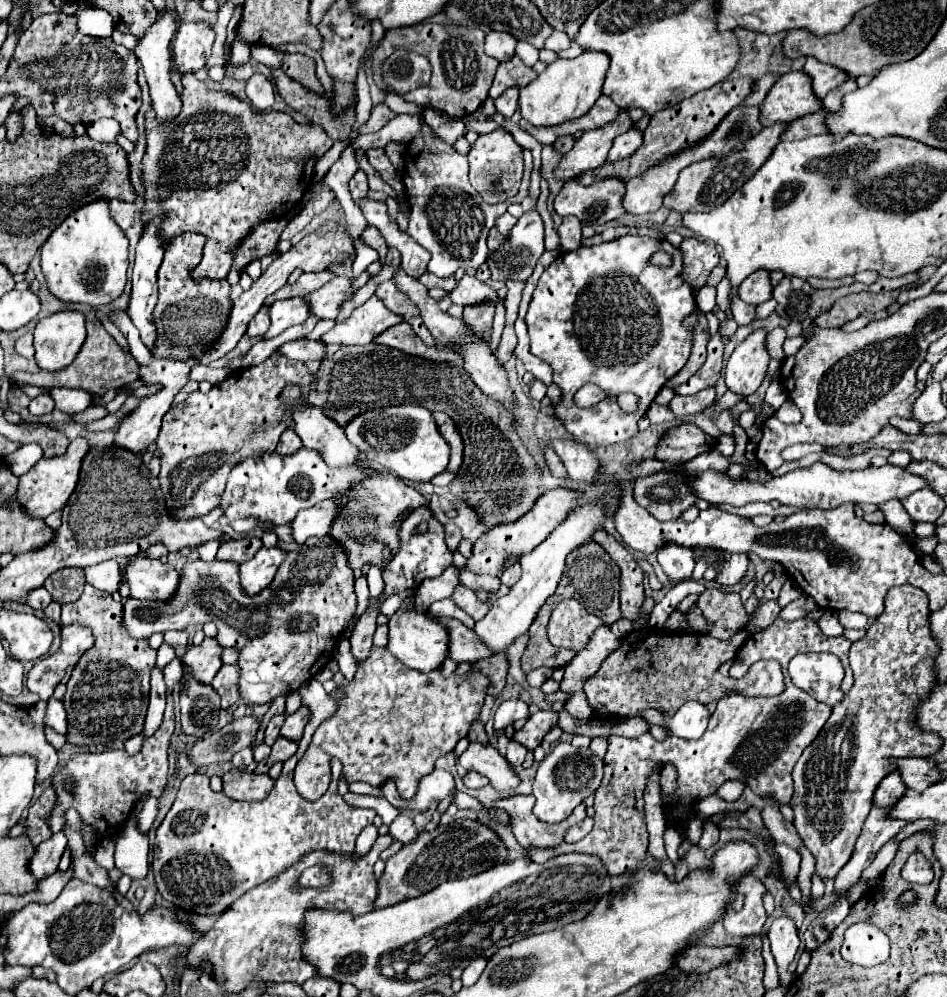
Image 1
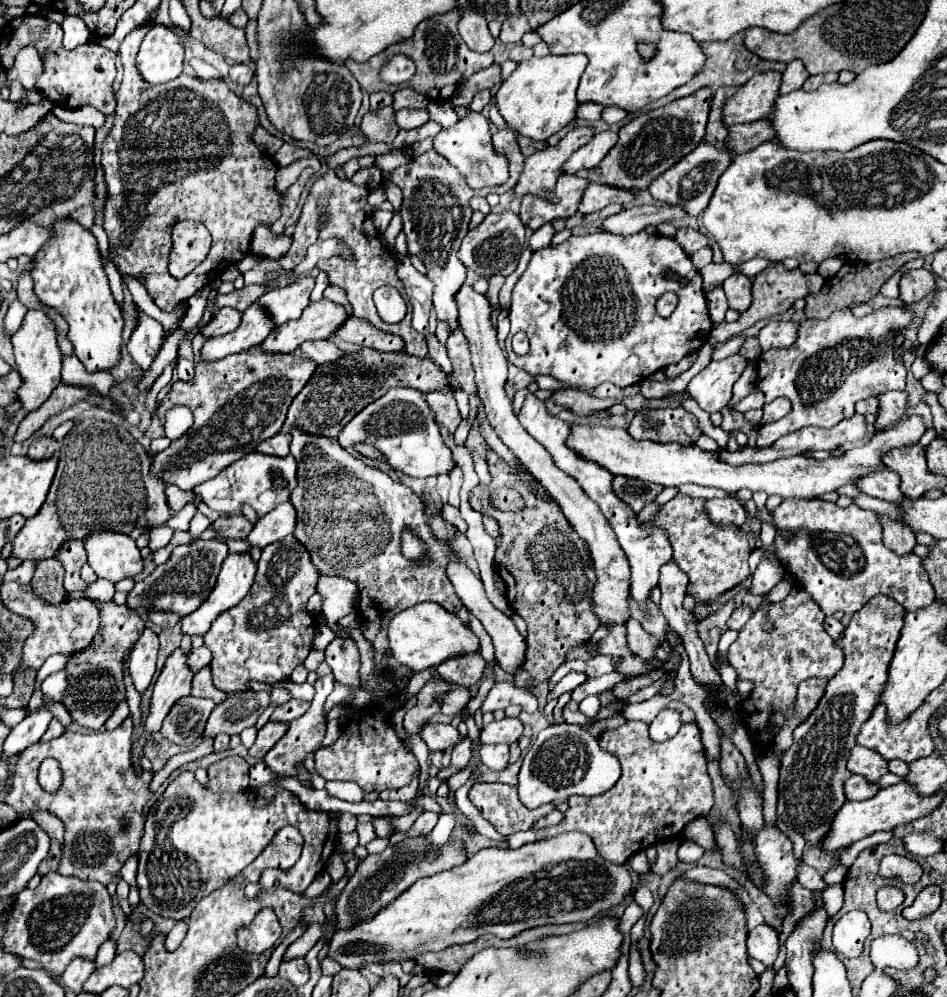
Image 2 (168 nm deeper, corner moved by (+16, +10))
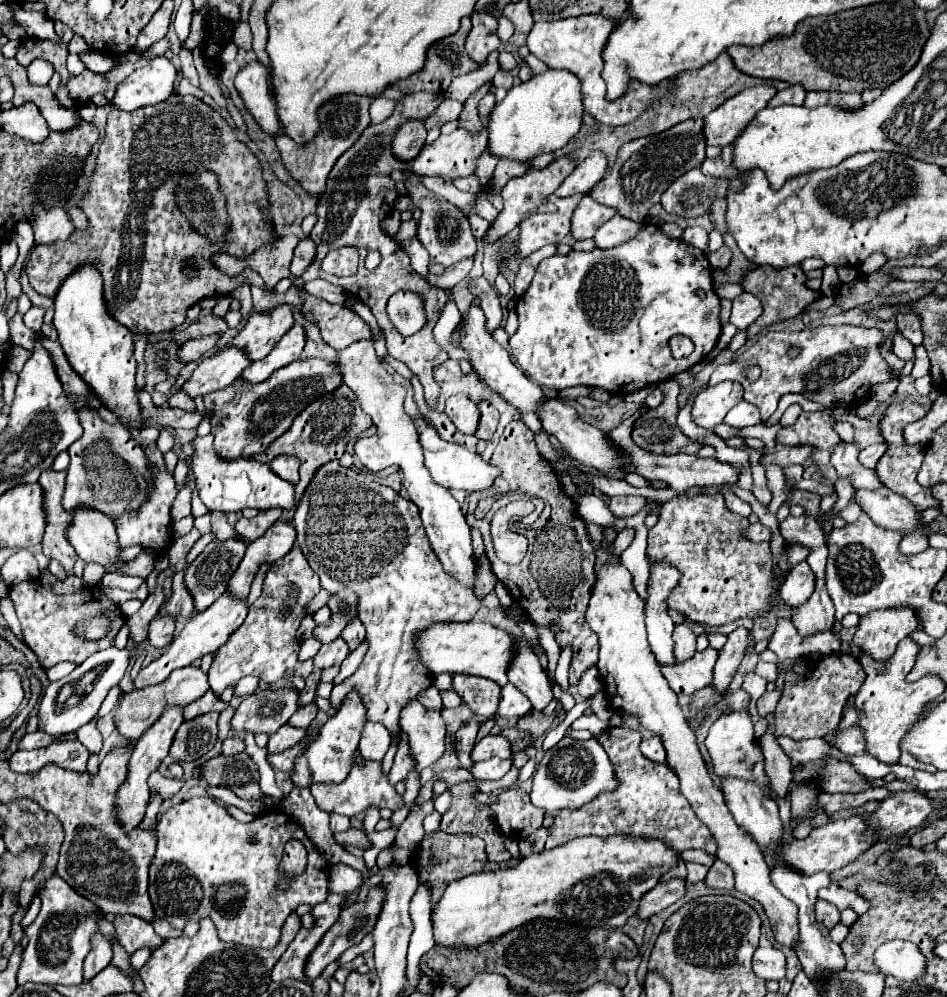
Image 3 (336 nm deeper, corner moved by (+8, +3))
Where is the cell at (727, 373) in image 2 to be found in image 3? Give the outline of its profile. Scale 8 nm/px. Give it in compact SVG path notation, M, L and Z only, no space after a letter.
M718 383L716 387L708 387L698 393L692 405L692 419L696 425L704 429L714 429L726 417L726 413L742 401L742 385L740 383Z

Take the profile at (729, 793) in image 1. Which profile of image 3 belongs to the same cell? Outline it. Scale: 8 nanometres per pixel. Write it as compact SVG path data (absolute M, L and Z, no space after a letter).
M680 623L680 625L674 627L676 663L682 663L682 661L690 659L696 653L696 637L698 635L688 625L684 625L684 623Z

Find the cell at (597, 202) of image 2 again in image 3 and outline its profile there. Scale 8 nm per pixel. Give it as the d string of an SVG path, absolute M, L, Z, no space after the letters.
M584 195L576 207L576 213L572 215L572 227L570 227L572 239L584 241L584 239L594 237L596 229L614 215L616 215L614 209L602 207L590 195Z

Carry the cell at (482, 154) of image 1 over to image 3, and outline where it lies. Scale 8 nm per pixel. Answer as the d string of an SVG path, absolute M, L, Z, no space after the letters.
M456 129L450 135L440 135L432 145L426 145L422 149L422 153L412 161L412 171L420 177L424 177L424 175L426 177L440 177L446 183L450 183L458 177L468 177L474 173L478 157L486 149L486 143L488 143L486 129L480 135L472 135L470 131L464 131L464 129Z

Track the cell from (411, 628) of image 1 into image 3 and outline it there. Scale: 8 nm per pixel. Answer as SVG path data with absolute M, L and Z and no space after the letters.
M484 621L470 623L436 623L430 629L422 631L416 639L416 647L420 651L422 663L430 669L432 675L438 673L466 673L478 675L496 681L500 687L508 683L508 667L516 659L516 647L510 633L494 627Z

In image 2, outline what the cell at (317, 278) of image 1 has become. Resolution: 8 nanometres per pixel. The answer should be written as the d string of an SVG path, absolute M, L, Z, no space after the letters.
M250 284L250 286L244 286L240 290L234 290L230 294L218 294L216 296L216 306L218 308L232 306L232 308L238 308L238 310L246 310L266 290L272 290L272 286L268 286L268 284Z

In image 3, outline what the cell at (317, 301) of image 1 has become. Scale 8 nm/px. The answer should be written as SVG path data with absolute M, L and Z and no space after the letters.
M282 305L272 309L268 315L252 313L244 329L238 331L238 335L228 343L228 347L238 347L248 355L250 361L264 359L280 341L280 337L294 325L292 311L292 307Z

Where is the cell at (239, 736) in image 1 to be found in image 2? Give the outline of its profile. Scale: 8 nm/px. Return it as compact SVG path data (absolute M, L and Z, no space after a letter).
M236 692L228 696L222 704L212 710L208 724L204 728L204 738L214 738L216 734L240 734L244 728L256 724L258 716L270 704L268 692Z

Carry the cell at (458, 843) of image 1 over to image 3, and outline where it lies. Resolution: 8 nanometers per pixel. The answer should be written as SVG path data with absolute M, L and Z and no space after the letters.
M376 885L376 887L370 887L370 893L368 893L368 897L366 897L364 903L354 903L352 907L348 907L348 909L344 909L344 911L340 913L338 923L332 925L332 927L326 931L326 935L324 935L324 937L320 939L320 943L316 945L316 951L312 951L312 955L308 955L308 967L306 967L306 971L304 971L304 975L306 975L308 981L316 979L316 977L326 969L326 965L330 965L332 961L336 961L348 947L358 945L358 943L364 939L364 935L374 929L382 901L384 901L384 891L382 891L380 885Z

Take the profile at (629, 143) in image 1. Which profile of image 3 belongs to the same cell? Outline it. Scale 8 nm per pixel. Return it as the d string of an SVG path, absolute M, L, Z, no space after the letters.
M594 151L580 167L576 167L564 183L556 189L556 197L570 197L576 193L590 193L590 189L604 177L606 173L606 157L602 151Z

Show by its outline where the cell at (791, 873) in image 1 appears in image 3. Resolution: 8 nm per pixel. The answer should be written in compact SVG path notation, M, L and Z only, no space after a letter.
M736 711L736 713L730 713L730 715L722 715L710 727L708 737L706 737L704 743L706 743L706 749L712 757L712 765L714 765L716 775L752 779L764 789L764 781L766 781L764 757L762 757L762 749L760 749L756 737L754 737L752 721L750 721L748 711Z

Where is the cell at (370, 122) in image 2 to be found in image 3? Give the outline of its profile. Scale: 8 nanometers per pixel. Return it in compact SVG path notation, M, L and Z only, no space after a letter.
M410 121L404 123L404 127L400 127L400 131L396 133L396 139L392 143L394 155L398 155L402 161L414 161L416 155L422 151L424 143L426 143L426 125L424 121Z

